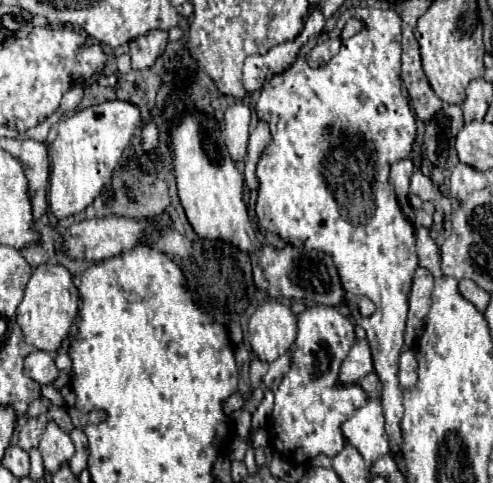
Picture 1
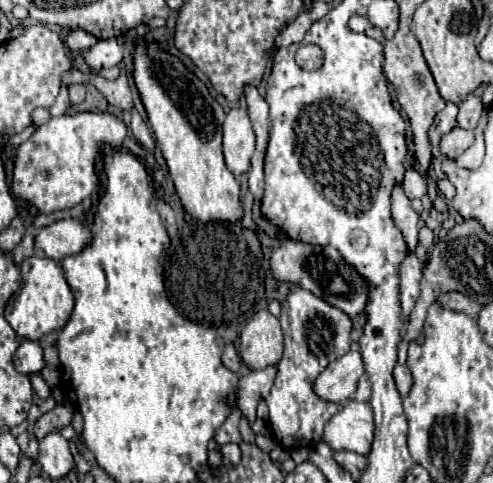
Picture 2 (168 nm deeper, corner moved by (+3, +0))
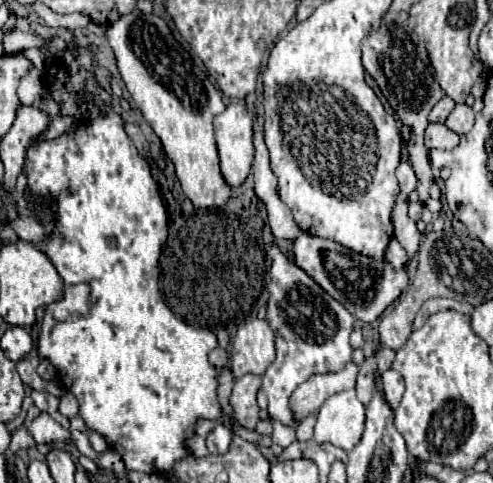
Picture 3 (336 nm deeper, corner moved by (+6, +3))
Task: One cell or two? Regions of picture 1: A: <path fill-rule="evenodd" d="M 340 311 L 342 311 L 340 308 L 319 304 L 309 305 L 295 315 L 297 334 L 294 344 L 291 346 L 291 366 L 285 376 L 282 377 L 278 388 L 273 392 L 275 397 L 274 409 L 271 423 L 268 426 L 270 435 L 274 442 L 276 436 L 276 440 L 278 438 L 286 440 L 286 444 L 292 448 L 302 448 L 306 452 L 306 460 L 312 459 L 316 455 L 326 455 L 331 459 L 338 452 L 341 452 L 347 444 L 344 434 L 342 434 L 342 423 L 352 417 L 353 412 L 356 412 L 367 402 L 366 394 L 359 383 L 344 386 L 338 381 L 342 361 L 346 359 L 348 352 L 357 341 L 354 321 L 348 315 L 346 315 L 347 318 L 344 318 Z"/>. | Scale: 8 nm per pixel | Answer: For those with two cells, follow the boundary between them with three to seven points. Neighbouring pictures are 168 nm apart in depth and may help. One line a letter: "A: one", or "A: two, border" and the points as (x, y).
A: one

